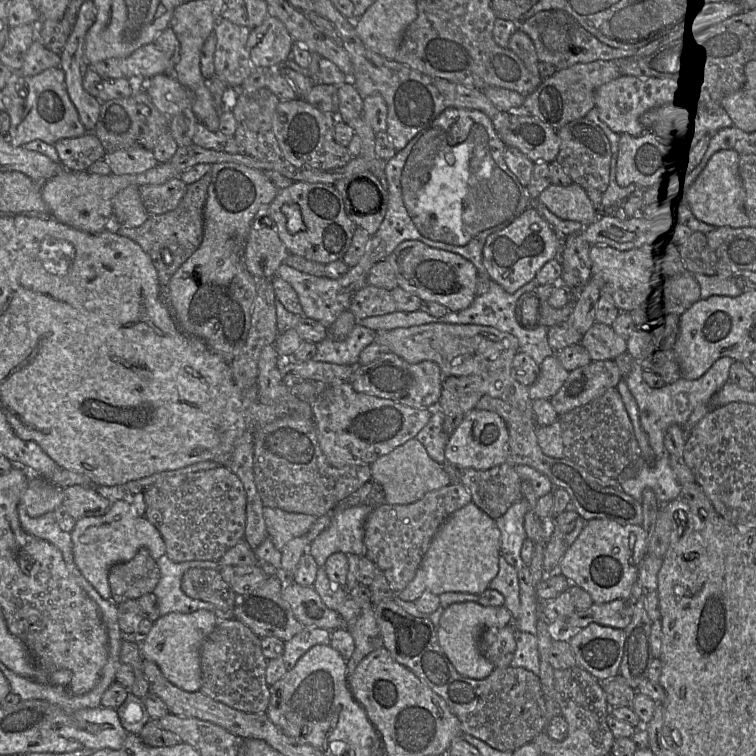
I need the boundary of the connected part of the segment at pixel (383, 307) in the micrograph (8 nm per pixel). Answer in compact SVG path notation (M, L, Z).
M366 285L353 295L348 310L355 316L357 324L357 320L390 314L397 308L390 291Z

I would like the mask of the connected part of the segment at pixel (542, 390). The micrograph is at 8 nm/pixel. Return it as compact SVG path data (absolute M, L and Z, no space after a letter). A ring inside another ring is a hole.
M556 355L545 358L539 367L538 378L528 387L529 397L531 400L549 400L565 383L569 371L563 367Z

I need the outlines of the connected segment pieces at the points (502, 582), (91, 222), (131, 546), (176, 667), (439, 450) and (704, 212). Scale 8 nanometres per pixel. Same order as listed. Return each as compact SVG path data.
M502 555L499 556L499 570L497 575L489 583L489 588L497 590L504 596L504 606L509 610L513 617L513 623L515 618L518 617L520 612L520 593L519 593L519 580L516 569L507 563Z
M169 162L158 163L140 174L99 175L87 171L64 170L45 182L41 188L41 196L56 220L75 229L95 234L105 228L113 228L112 200L119 191L131 185L163 184L173 178L180 178L181 174Z
M130 499L112 502L109 510L102 516L76 520L70 534L74 561L78 569L101 597L107 600L111 599L108 574L112 566L130 561L142 548L147 549L155 560L166 553L166 545L160 532L145 516L135 514Z
M204 609L189 614L172 612L161 616L153 622L147 638L140 644L142 656L155 662L172 684L184 691L196 692L202 685L200 648L218 622L215 613Z
M438 406L433 409L427 425L416 435L416 439L425 447L428 455L438 464L446 462L445 448L449 436L443 431L445 416Z
M735 150L715 153L698 181L683 198L683 207L695 218L714 227L749 227L750 221L744 210L745 193L739 177L740 155Z

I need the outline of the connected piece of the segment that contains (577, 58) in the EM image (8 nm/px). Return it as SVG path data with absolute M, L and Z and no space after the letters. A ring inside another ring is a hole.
M546 10L521 19L518 30L533 42L539 62L554 65L558 70L578 63L596 60L619 60L632 57L637 49L610 47L585 30L571 15L562 10Z

